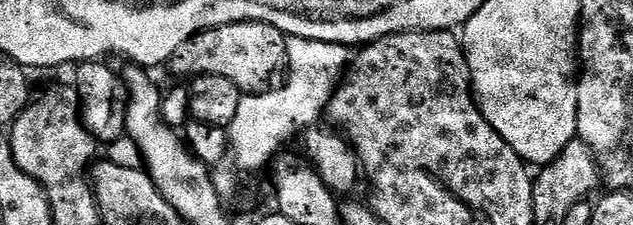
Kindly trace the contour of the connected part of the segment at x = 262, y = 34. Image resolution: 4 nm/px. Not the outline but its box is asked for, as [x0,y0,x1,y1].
[171,22,289,93]

